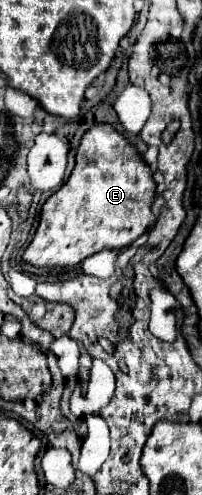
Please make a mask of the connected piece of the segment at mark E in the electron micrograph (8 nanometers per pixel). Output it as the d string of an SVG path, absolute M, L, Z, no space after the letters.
M109 123L93 125L81 139L75 157L75 169L67 183L63 183L43 205L37 233L23 253L23 261L33 267L69 267L81 263L85 257L103 249L123 249L141 237L149 225L155 223L151 205L155 201L153 171L141 159L137 149L117 133Z

